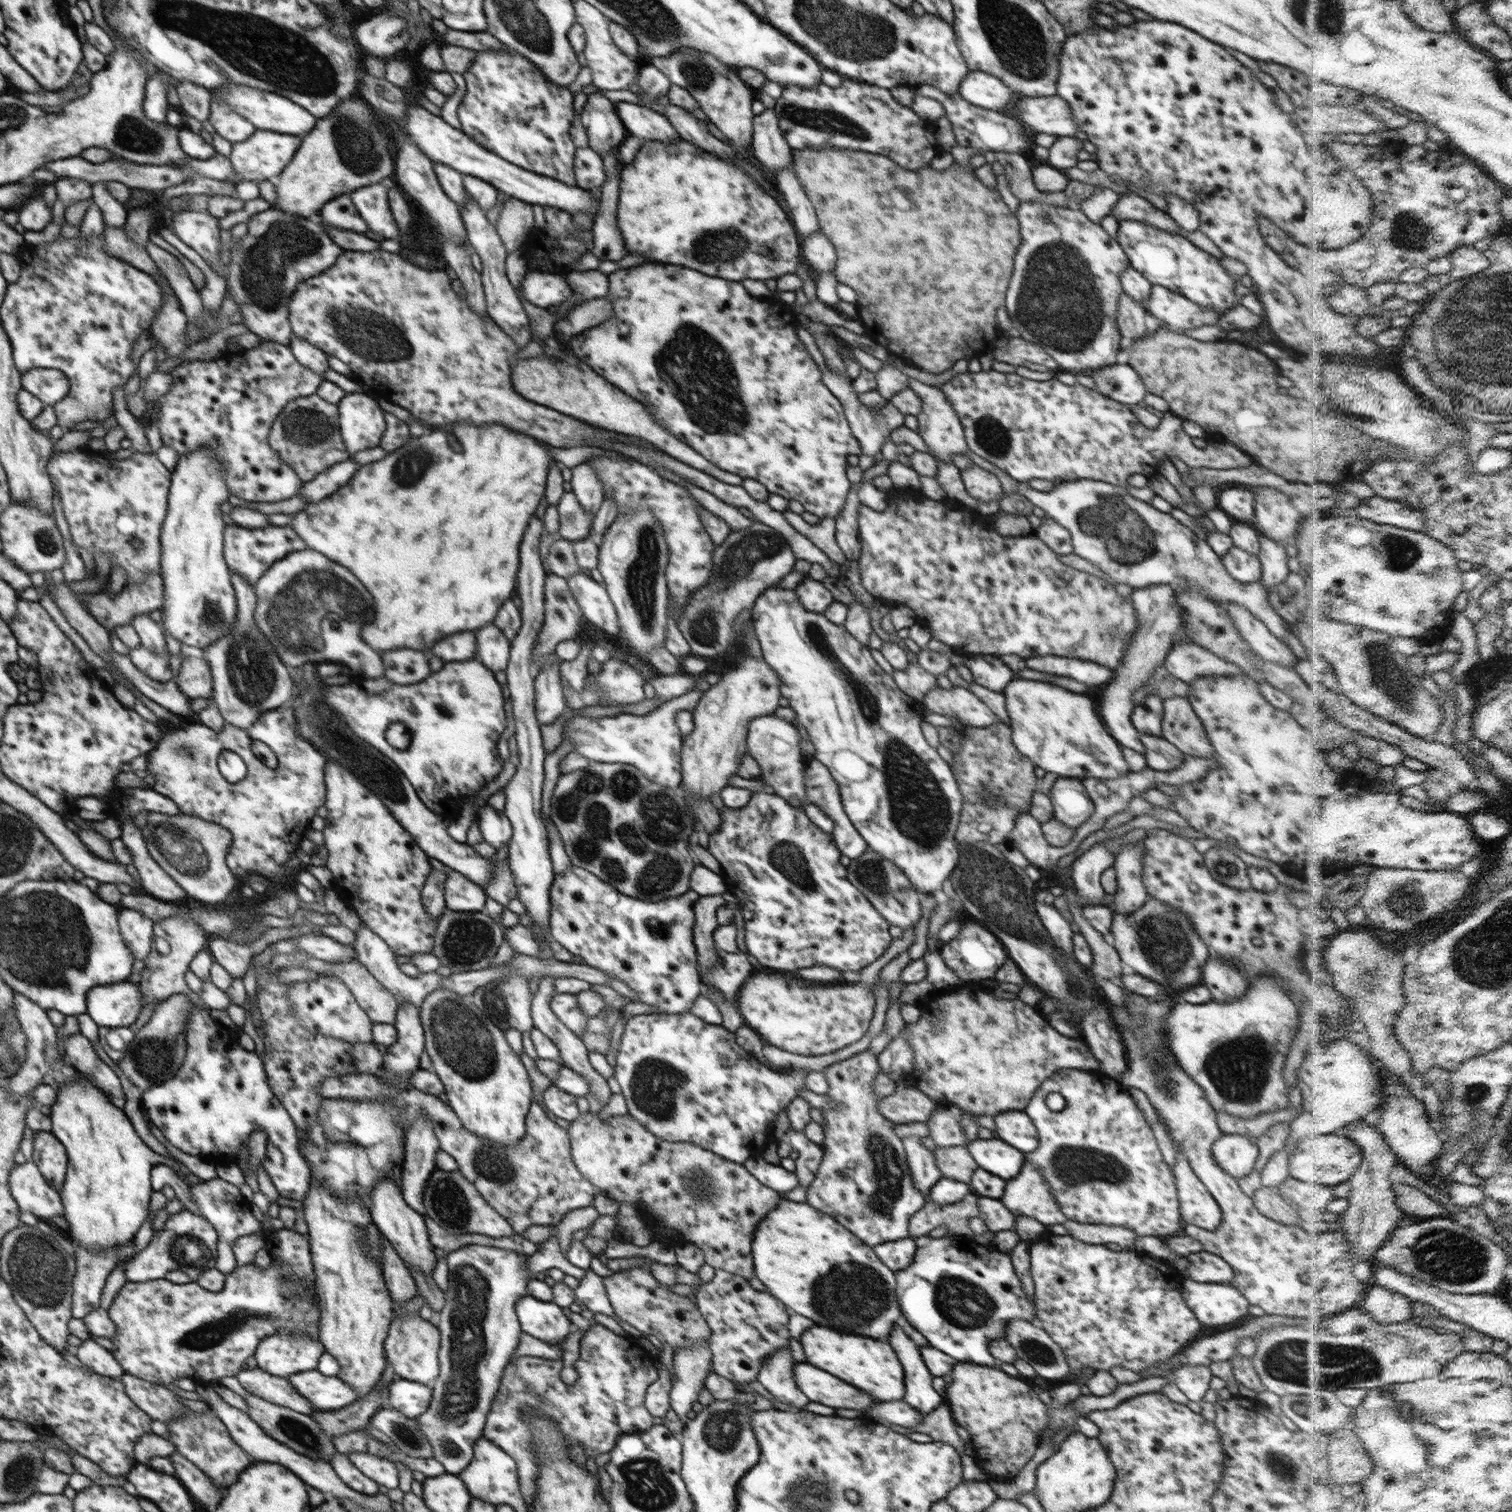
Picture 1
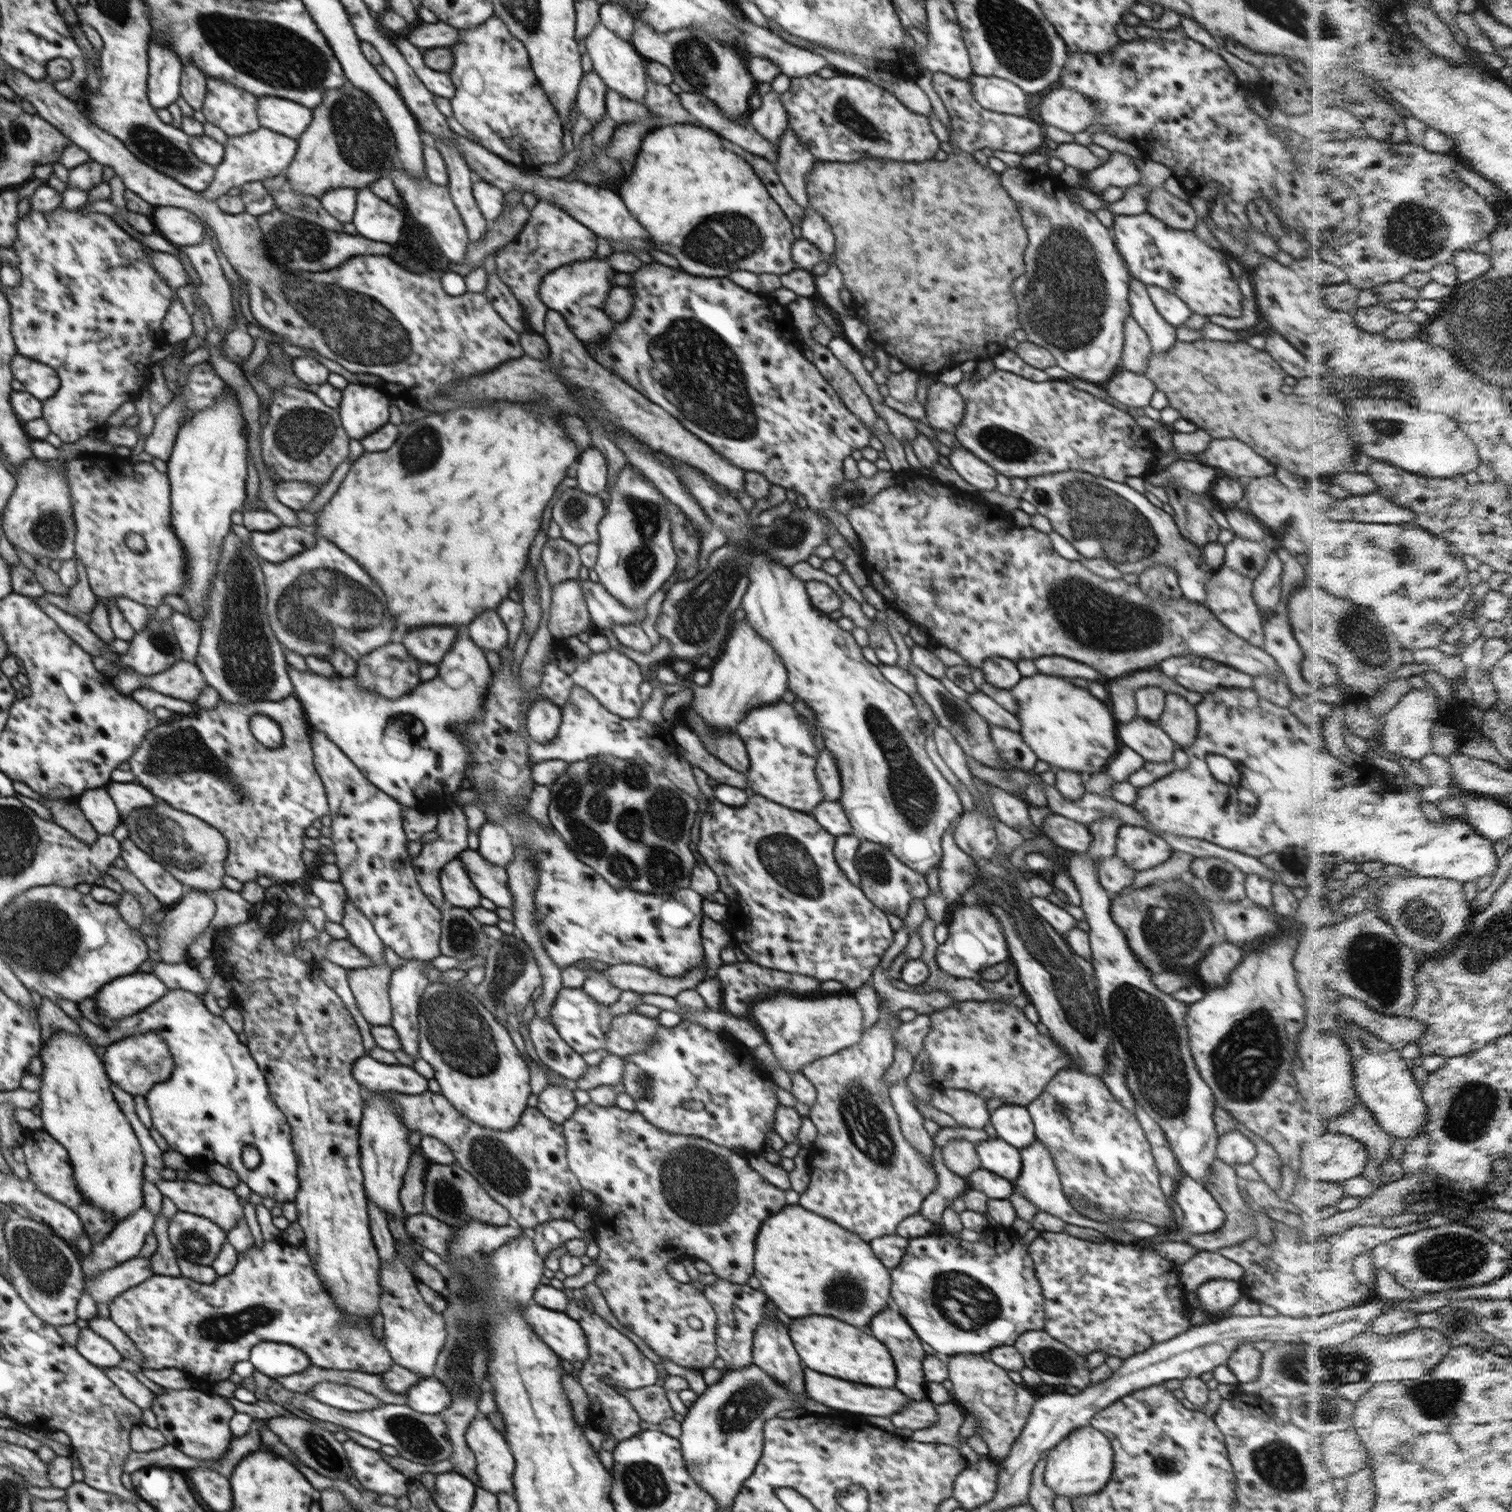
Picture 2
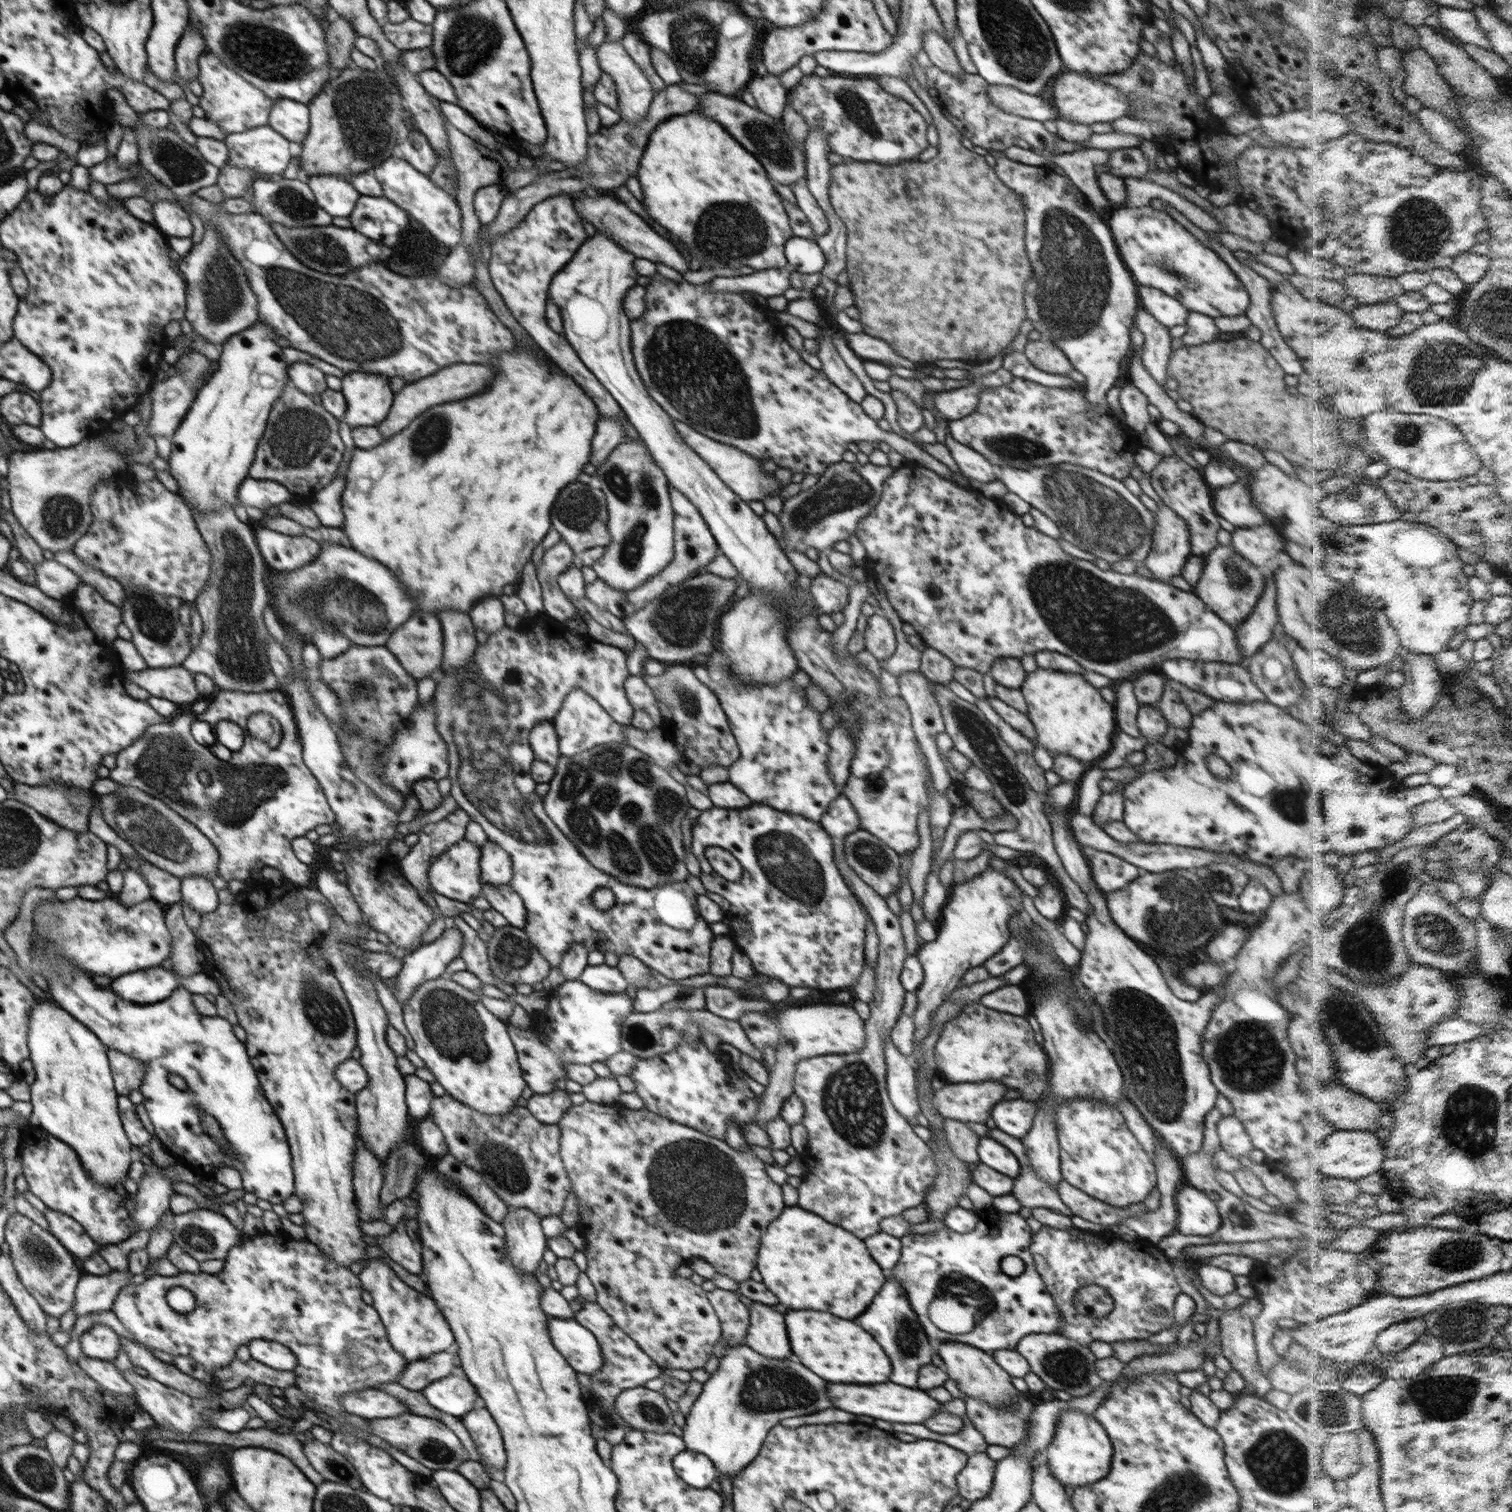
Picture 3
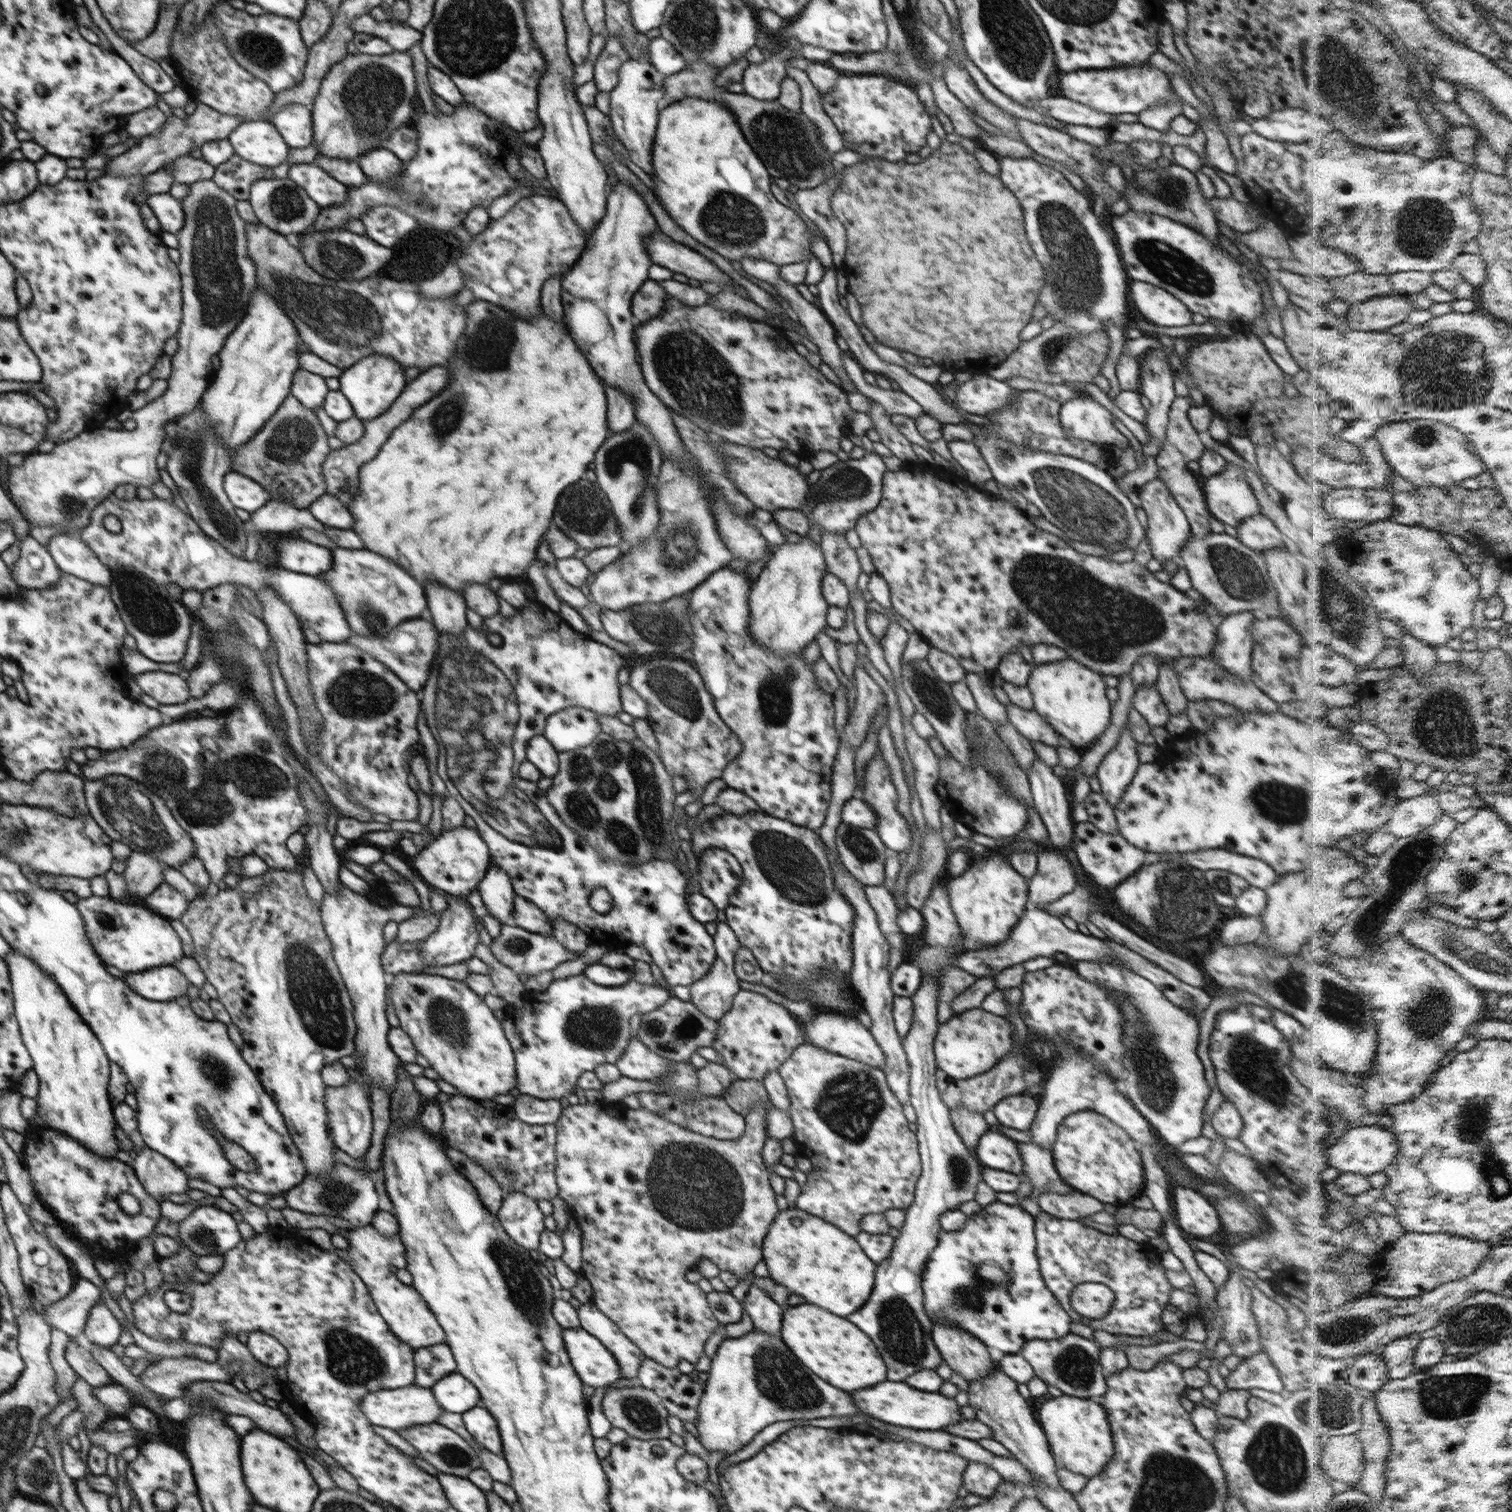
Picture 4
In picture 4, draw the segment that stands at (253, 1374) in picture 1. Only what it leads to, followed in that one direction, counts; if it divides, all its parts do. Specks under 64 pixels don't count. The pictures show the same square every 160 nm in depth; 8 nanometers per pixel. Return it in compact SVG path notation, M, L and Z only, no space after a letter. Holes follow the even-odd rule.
M410 1426L397 1433L416 1449L420 1458L439 1472L467 1478L472 1469L481 1467L480 1459L470 1444L444 1426Z

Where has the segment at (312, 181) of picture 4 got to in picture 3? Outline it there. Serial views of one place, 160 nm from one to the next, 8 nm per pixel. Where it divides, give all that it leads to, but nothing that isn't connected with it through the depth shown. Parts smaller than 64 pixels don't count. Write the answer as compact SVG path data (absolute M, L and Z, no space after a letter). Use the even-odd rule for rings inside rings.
M334 174L300 177L312 189L316 203L333 217L350 216L352 208L356 206L356 200L362 196L356 192L350 181Z

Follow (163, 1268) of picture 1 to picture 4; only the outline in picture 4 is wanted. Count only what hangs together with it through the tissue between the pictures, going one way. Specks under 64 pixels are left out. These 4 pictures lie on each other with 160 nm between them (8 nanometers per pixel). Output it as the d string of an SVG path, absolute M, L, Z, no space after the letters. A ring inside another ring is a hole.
M198 1205L180 1221L179 1239L200 1257L223 1255L243 1240L232 1215L214 1205ZM80 1277L64 1298L44 1306L44 1320L52 1329L63 1330L70 1337L82 1337L89 1312L101 1302L100 1294L98 1286Z

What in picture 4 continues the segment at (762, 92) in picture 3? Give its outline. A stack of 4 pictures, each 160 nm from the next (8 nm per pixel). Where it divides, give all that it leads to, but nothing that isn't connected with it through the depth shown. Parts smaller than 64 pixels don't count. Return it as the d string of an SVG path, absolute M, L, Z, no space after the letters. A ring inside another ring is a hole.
M784 51L780 52L780 56L764 60L761 64L749 64L741 82L745 93L758 100L770 100L774 104L774 100L779 97L782 81L787 77L784 61L789 58Z

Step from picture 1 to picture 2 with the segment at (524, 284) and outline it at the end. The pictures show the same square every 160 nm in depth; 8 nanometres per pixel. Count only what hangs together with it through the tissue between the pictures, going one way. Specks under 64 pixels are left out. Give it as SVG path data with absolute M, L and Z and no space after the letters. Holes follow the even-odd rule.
M597 255L588 260L577 260L546 273L539 286L539 297L542 302L552 310L557 310L566 319L570 330L580 339L585 346L599 345L614 330L615 320L612 320L603 311L603 300L609 295L613 286L613 276L618 273L608 265L607 258L598 259Z

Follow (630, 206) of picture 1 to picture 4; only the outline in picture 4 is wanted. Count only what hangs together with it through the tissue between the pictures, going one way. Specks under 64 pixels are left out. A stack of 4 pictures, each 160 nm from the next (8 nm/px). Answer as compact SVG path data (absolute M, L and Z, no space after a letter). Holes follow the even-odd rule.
M685 98L669 104L659 112L652 145L652 168L658 180L654 188L658 199L686 234L696 242L712 248L724 258L741 262L743 258L758 258L776 266L806 262L812 255L809 227L793 209L776 200L770 186L774 180L764 163L744 140L736 118L718 101L706 102Z

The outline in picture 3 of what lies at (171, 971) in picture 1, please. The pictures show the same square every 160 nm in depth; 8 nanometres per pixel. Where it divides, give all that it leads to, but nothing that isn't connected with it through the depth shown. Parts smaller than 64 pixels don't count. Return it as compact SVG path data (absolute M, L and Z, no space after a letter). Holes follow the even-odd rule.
M186 876L181 879L180 903L190 906L201 916L218 908L219 898L210 878L204 876Z

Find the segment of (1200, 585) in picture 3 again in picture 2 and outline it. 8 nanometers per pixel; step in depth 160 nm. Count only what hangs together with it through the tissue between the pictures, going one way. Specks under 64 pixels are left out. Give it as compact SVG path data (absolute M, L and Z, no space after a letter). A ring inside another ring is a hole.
M1224 564L1215 571L1215 575L1205 586L1207 595L1204 604L1230 632L1259 647L1265 644L1265 630L1262 616L1258 614L1257 604L1251 595L1252 585L1252 578L1242 576Z

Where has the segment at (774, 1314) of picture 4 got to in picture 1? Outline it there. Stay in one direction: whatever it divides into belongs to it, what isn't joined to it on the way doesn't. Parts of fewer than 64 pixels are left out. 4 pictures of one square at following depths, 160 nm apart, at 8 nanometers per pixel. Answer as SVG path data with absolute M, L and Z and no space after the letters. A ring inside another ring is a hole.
M783 1346L770 1358L767 1358L764 1367L758 1372L757 1381L781 1403L794 1408L804 1408L808 1404L808 1398L798 1390L794 1382L794 1362L790 1355L790 1348Z

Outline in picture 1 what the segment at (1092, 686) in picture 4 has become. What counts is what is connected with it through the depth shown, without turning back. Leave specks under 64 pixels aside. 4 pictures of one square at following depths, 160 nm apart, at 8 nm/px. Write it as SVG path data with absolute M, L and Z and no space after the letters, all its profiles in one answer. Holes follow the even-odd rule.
M1022 678L1011 680L1003 694L1012 742L1038 768L1072 778L1120 778L1131 772L1119 742L1106 730L1096 704L1088 696Z

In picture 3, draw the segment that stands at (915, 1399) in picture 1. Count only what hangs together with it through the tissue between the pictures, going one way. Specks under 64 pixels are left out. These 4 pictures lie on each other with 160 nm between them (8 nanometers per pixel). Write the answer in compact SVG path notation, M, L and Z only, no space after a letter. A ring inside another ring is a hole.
M887 1273L887 1280L882 1285L878 1298L874 1298L872 1306L860 1318L856 1318L856 1322L864 1330L868 1330L876 1338L876 1342L880 1342L884 1352L888 1354L888 1358L892 1362L890 1382L896 1382L896 1384L902 1384L908 1388L916 1388L920 1366L931 1364L935 1352L930 1347L928 1336L924 1333L917 1314L912 1310L903 1286L889 1273Z

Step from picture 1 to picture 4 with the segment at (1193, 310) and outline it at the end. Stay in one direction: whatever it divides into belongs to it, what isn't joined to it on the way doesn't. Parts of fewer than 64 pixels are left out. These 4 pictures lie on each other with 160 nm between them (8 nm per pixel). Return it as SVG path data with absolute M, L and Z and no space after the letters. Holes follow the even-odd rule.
M1129 281L1129 293L1140 314L1158 326L1188 326L1193 322L1192 312L1167 290L1157 286Z

